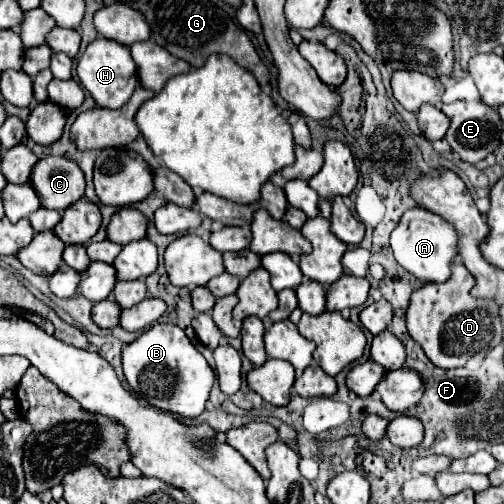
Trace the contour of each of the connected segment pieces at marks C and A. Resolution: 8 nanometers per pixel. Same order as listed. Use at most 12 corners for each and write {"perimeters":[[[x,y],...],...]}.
{"perimeters":[[[64,156],[38,160],[30,182],[44,208],[84,196],[84,174]],[[422,206],[390,236],[396,262],[422,284],[446,282],[458,232]]]}

